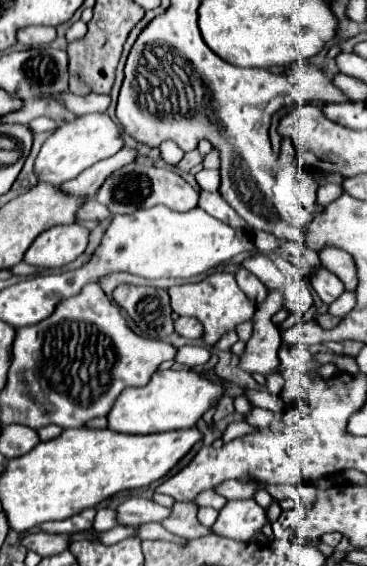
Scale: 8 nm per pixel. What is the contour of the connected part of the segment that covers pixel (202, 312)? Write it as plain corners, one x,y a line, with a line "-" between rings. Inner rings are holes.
222,271
222,273
212,273
200,283
186,283
186,285
176,285
168,289
168,295
172,299
172,309
178,315
186,317
196,317
204,325
204,343
214,345
228,329
234,329
240,340
247,342
253,333
252,315
256,311
256,305
248,299
248,295
236,285
236,279
232,273

